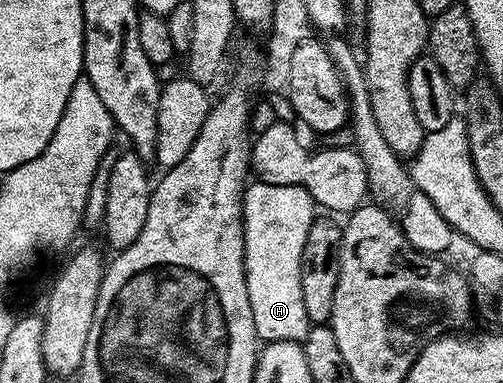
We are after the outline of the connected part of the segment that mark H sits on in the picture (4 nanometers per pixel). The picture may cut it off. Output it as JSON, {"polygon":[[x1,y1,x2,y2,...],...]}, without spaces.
{"polygon":[[256,180,244,191,244,275,250,312,254,312,256,337,261,343,303,343,304,337,308,335,310,323,306,316,306,304,302,304,300,265,304,259,306,236,317,214,318,207,304,186,266,184]]}

